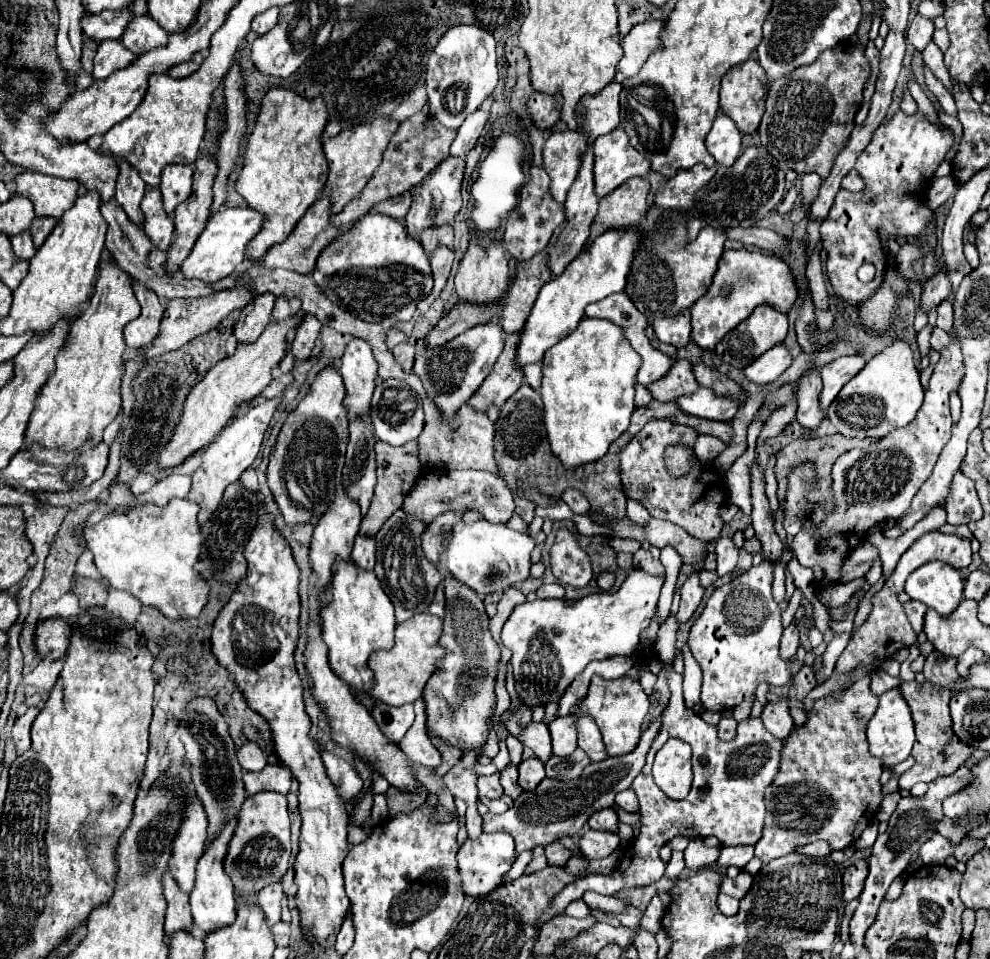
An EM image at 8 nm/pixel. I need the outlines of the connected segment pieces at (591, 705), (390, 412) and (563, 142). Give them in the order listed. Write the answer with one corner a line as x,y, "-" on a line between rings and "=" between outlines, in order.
595,676
591,680
589,692
579,708
585,714
595,718
595,722
603,734
603,744
607,746
607,754
609,756
623,756
623,754
629,754
641,738
641,724
643,724
643,718
649,710
649,698
637,680
631,680
631,678
603,680
603,678
=
389,378
377,384
373,400
371,400
371,420
375,426
375,434
379,440
391,446
403,446
409,440
417,440
423,430
423,402
421,396
409,388
409,384
=
555,130
543,146
543,170
551,176
551,194
561,204
579,174
587,144
589,136
585,132

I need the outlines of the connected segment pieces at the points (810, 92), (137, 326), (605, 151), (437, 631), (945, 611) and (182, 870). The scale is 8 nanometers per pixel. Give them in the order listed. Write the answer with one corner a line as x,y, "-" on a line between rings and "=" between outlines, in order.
863,16
857,32
857,42
847,42
845,50
837,50
829,66
829,50
819,54
815,64
807,68
795,68
791,76
783,76
769,84
767,110
759,126
761,144
779,162
787,164
799,174
817,172
821,178
829,176
839,148
847,144
851,128
855,126
855,114
863,100
863,86
869,78
869,64
865,60
865,46
869,42
867,32
873,16
=
133,280
133,292
141,304
141,314
123,328
123,338
127,348
139,350
143,346
149,346
151,340
157,336
163,316
163,304
159,302
157,294
139,280
=
623,128
611,134
599,136
593,142
593,176
595,176
595,196
603,198
613,192
619,184
633,176
645,178
649,174
649,160
637,152
=
415,614
403,624
397,624
395,646
391,650
379,650
369,658
369,666
375,674
371,694
389,706
403,706
421,698
423,686
435,672
435,662
439,662
445,656
443,648
439,646
441,632
443,620
433,614
=
929,562
917,568
905,582
909,598
919,600
941,616
949,616
963,600
961,574
945,562
=
199,798
187,804
187,812
183,812
183,826
179,826
179,836
173,840
169,872
179,882
183,892
191,892
195,886
195,864
199,856
205,852
207,838
207,818
203,804

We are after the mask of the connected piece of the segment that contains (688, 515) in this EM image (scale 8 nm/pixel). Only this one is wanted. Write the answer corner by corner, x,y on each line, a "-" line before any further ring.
651,420
643,426
643,430
621,450
621,480
625,484
625,494
629,498
641,500
643,486
647,486
649,494
643,500
643,506
649,510
653,518
669,520
685,529
689,534
703,542
715,540
723,528
723,520
719,518
719,508
725,502
723,480
713,468
697,468
693,466
691,474
683,478
671,478
665,470
663,452
669,444
687,444
693,446
697,432
689,426
681,426
671,420

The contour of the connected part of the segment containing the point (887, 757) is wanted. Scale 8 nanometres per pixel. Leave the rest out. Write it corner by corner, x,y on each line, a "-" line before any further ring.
891,688
887,692
881,694
879,698
879,708
875,712
875,716
871,718
871,722
867,724
867,744
869,744
869,752
873,756
877,756
885,766
895,766
899,762
903,762
913,748
915,742
915,730
913,730
913,720
911,720
911,710
907,708
903,694
899,692
899,688

